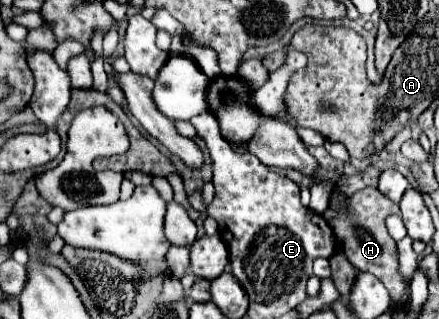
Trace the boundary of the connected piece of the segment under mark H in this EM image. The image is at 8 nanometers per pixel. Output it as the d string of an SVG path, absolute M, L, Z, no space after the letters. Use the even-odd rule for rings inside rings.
M365 187L357 193L353 193L349 197L349 205L353 209L353 217L343 217L343 219L335 219L331 223L333 233L337 237L343 237L343 253L347 255L349 263L353 267L357 267L359 271L367 271L373 273L389 291L391 301L401 301L409 281L401 275L399 271L399 253L397 253L397 243L393 241L393 237L387 233L385 227L385 217L399 213L399 205L393 203L391 199L387 199L383 193L379 193L375 187Z

